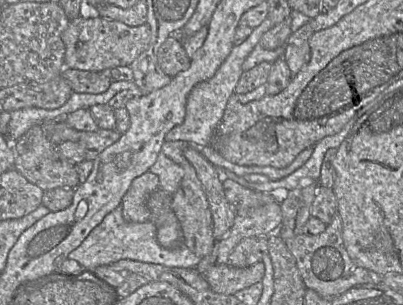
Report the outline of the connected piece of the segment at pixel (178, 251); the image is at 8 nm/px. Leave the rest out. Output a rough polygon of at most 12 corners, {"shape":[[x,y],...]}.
{"shape":[[121,204],[68,259],[95,270],[120,260],[193,269],[184,243],[164,248],[153,222]]}

